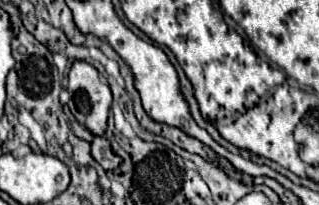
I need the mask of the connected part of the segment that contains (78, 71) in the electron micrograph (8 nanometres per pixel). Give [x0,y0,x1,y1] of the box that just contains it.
[67,60,111,134]

